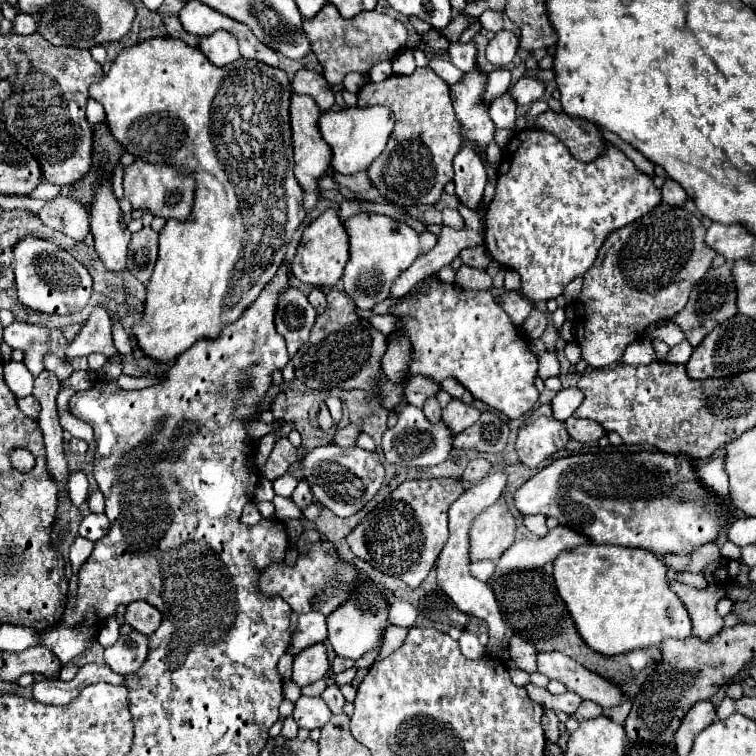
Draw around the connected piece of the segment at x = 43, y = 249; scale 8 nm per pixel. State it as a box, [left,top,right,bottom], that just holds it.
[12,236,92,314]

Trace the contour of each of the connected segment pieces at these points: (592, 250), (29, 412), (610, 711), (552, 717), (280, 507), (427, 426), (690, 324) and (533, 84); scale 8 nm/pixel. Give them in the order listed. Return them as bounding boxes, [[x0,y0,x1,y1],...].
[[486,128,662,302],[18,396,40,418],[605,700,632,726],[542,710,560,744],[274,496,302,520],[382,404,452,466],[672,260,738,346],[510,76,546,106]]

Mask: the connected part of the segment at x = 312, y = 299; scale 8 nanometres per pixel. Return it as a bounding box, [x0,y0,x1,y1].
[308,288,326,314]

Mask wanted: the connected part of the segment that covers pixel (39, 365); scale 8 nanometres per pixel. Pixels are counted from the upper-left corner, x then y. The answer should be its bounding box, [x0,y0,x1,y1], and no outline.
[4,322,50,376]

